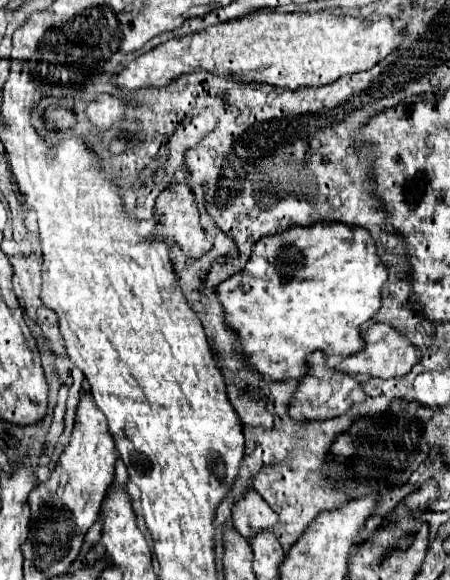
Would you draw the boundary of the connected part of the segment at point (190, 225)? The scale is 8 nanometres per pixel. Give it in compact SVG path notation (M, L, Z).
M174 185L174 189L162 191L158 201L156 201L154 215L156 215L156 221L162 229L156 229L152 233L152 237L158 237L162 241L170 239L172 243L176 243L186 253L186 257L198 259L212 249L212 239L206 237L204 229L200 227L200 215L196 209L196 201L194 201L194 195L192 195L188 185Z

